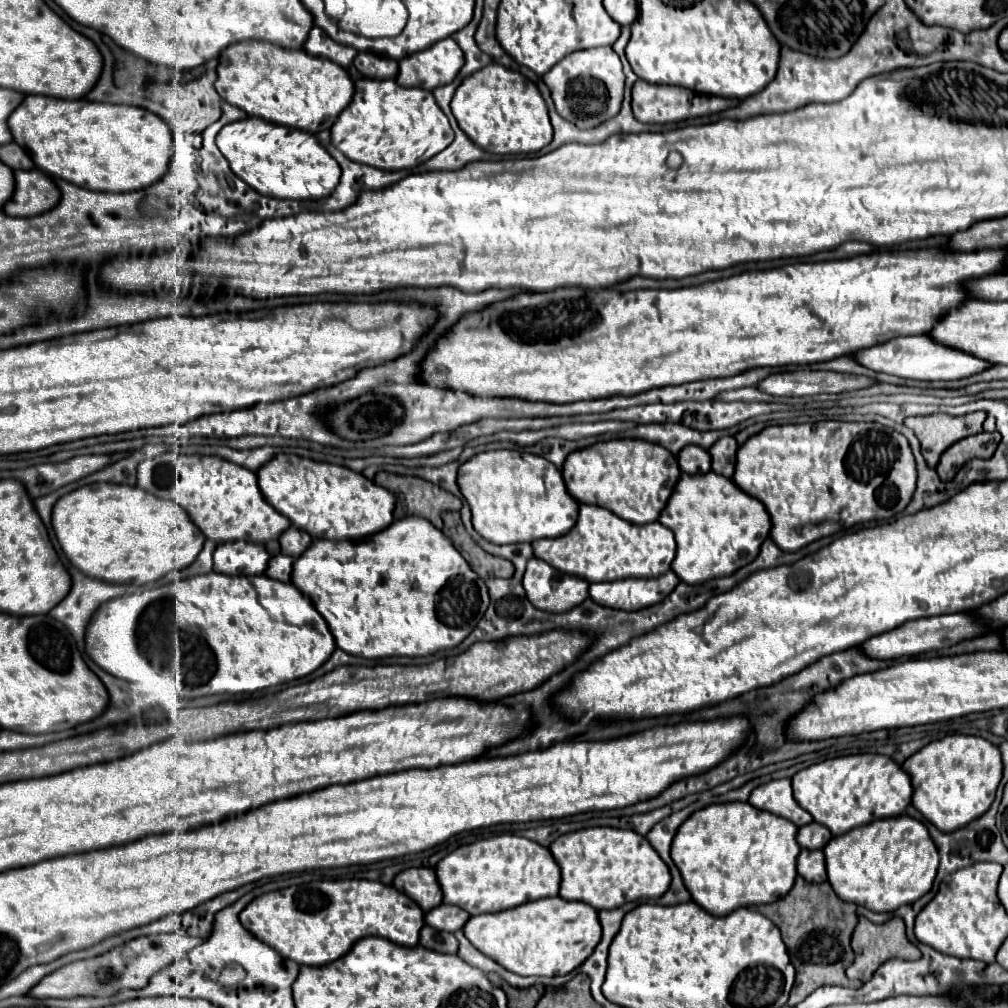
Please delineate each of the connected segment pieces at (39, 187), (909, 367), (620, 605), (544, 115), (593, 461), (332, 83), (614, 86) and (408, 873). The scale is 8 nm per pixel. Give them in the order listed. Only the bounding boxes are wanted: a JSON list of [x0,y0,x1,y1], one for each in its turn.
[[4,170,60,216],[852,336,990,382],[590,570,680,612],[450,64,552,154],[562,438,682,524],[216,42,354,134],[542,48,626,130],[394,868,442,912]]

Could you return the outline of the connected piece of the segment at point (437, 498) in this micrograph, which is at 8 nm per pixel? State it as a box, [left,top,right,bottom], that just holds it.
[376,472,462,528]

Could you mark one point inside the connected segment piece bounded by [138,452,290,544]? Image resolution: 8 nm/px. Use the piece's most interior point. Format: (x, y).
(223, 499)

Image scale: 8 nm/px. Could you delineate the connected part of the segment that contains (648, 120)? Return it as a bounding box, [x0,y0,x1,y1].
[632,80,738,124]

